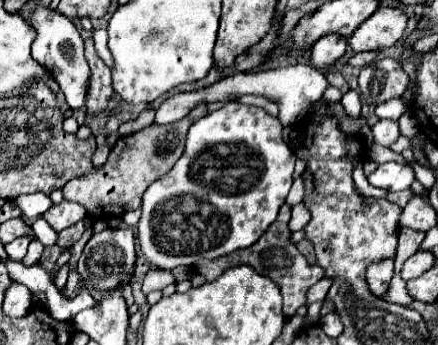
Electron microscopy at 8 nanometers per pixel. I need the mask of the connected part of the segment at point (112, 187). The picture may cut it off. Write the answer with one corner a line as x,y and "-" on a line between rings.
197,105
191,111
191,117
185,117
177,123
149,125
149,127
141,129
139,133
121,137
115,143
115,147
111,149
109,159
101,169
91,171
83,177
75,177
63,187
65,199
81,203
87,209
87,215
93,217
95,221
99,221
99,219
109,221
113,217
121,217
125,211
141,207
143,191
155,179
165,175
173,167
173,163
181,157
189,125
195,123
197,119
201,119
203,115
207,115
207,105

